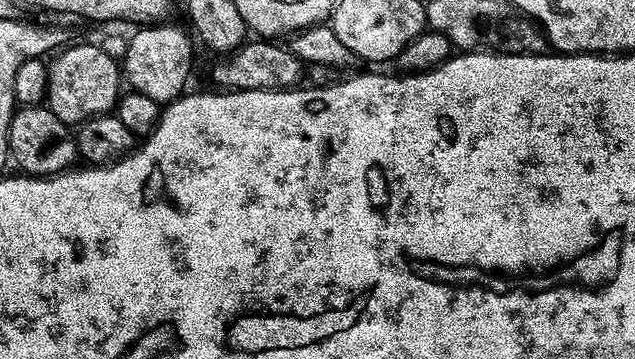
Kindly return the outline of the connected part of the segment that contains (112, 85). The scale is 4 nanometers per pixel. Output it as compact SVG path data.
M74 44L48 64L46 106L67 126L80 126L92 117L109 115L122 96L122 68L117 57L115 60L96 44Z

